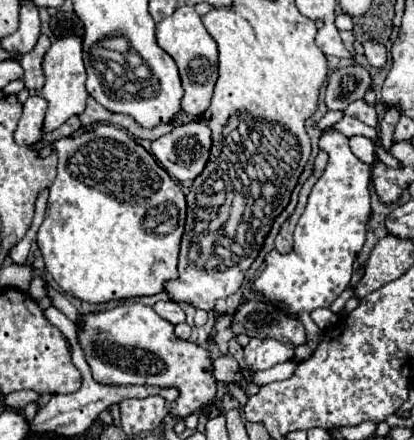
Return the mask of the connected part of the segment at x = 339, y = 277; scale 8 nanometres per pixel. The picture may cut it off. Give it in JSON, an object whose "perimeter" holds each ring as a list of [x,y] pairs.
{"perimeter":[[[325,131],[319,139],[319,147],[329,153],[329,163],[327,163],[323,177],[315,183],[309,195],[309,203],[295,227],[293,251],[287,255],[271,251],[265,259],[267,263],[265,271],[253,283],[255,291],[263,293],[271,301],[285,303],[291,313],[297,313],[305,326],[306,335],[307,327],[311,323],[311,312],[317,308],[330,307],[331,301],[335,301],[343,293],[343,289],[349,285],[351,275],[353,275],[353,261],[365,243],[367,221],[371,213],[369,209],[369,167],[351,153],[349,139],[339,131]]]}

